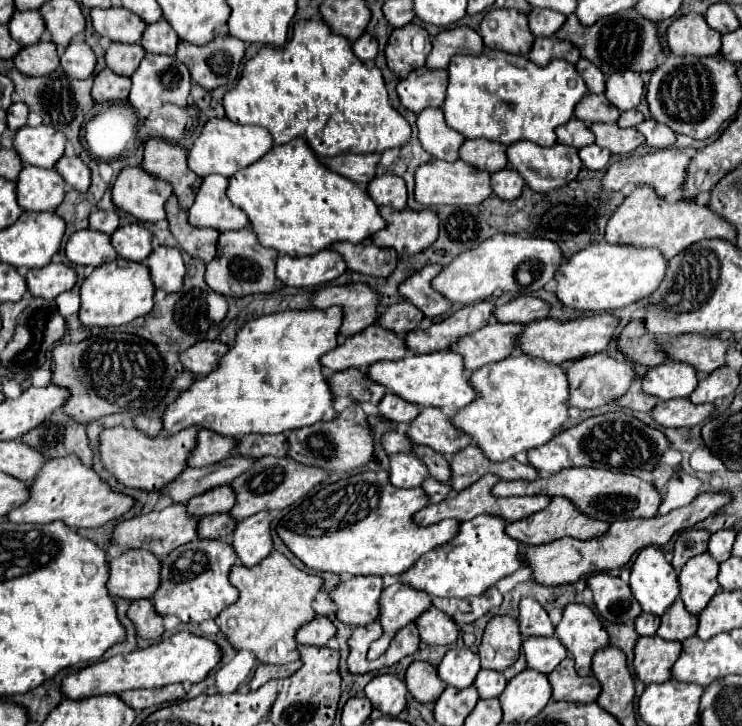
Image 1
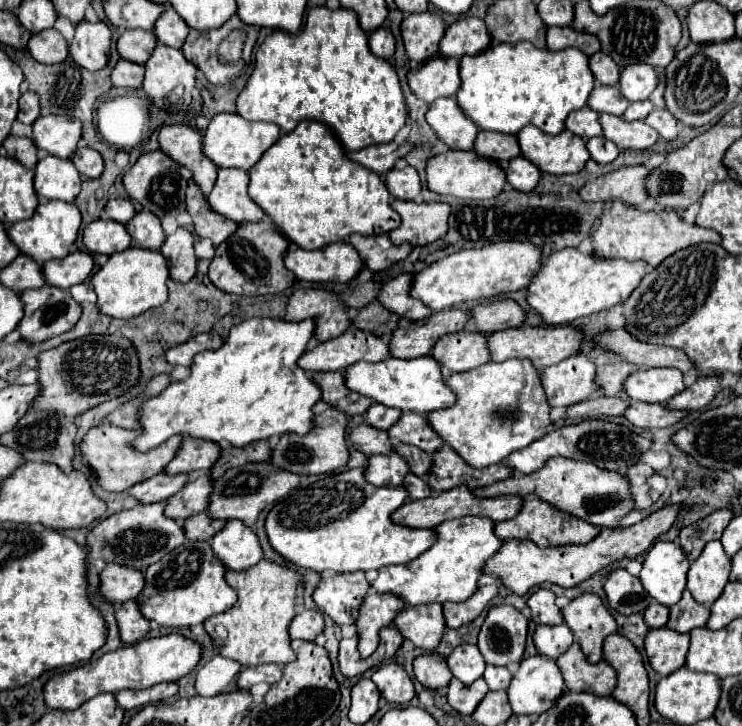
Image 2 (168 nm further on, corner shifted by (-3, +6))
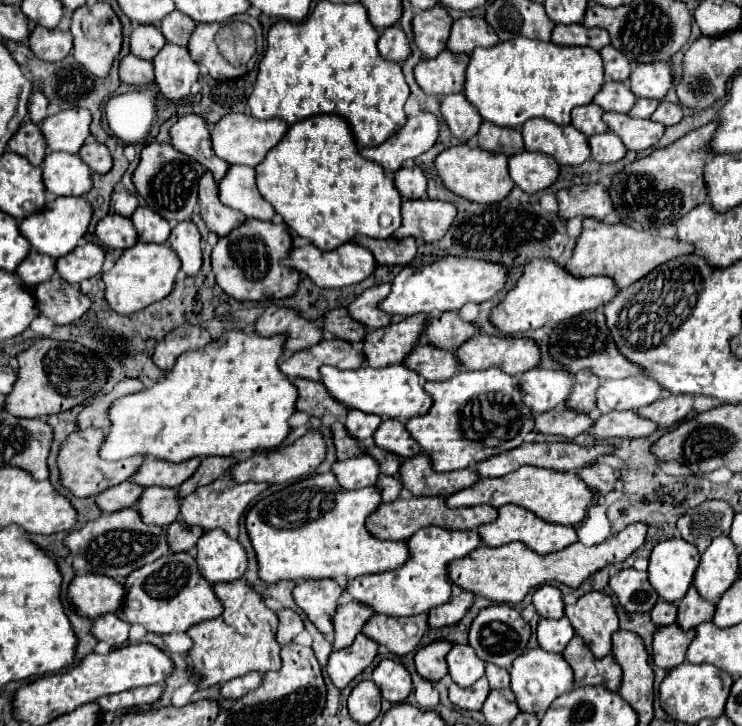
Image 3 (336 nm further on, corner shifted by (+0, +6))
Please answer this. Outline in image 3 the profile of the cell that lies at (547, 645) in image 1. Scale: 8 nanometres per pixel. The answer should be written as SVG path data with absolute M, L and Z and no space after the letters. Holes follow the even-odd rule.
M566 617L562 619L540 619L538 623L538 643L542 649L552 653L562 653L568 641L574 637L574 629Z

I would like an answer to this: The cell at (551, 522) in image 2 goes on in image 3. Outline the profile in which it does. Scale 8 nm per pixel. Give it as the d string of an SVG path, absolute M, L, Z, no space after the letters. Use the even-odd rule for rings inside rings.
M504 505L504 507L500 507L496 521L478 527L478 535L480 535L482 543L486 543L488 547L500 547L500 545L506 545L506 543L512 543L512 541L520 541L528 549L532 549L534 553L540 553L540 555L548 555L548 553L560 551L560 549L564 549L564 547L568 547L568 545L578 541L574 527L546 523L544 519L536 517L534 513L530 513L530 511L526 511L524 507L518 507L518 505Z

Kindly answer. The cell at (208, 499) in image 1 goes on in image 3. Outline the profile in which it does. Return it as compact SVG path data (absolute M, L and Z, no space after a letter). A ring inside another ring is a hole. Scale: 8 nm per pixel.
M144 489L136 503L138 515L146 525L160 525L168 527L172 521L178 519L178 497L176 489Z

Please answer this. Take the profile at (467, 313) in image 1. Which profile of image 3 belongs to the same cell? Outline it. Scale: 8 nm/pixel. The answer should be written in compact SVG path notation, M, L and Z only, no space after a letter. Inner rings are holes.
M406 317L388 327L370 331L364 339L364 359L366 365L372 367L388 367L402 363L404 357L414 349L420 339L420 325L424 325L426 317Z

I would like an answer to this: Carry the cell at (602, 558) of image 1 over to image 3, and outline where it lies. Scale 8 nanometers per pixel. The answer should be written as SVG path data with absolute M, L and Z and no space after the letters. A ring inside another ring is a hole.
M632 523L624 531L608 537L606 541L602 541L598 545L584 547L582 543L572 543L566 549L548 553L548 555L532 553L532 551L528 551L526 545L520 545L520 543L508 543L502 547L480 545L476 551L468 553L468 557L456 559L448 565L448 581L464 591L474 593L476 597L488 599L492 603L512 603L514 605L514 603L520 603L530 589L536 589L544 583L556 581L556 583L564 583L572 589L580 587L582 581L586 581L598 569L612 565L612 563L620 563L626 557L630 557L644 543L646 531L648 531L648 525Z

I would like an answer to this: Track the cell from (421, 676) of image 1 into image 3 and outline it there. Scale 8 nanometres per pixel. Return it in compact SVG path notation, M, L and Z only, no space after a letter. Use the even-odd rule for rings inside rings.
M434 641L422 647L414 657L418 673L428 681L440 681L448 673L444 657L448 655L450 649L452 649L450 641Z

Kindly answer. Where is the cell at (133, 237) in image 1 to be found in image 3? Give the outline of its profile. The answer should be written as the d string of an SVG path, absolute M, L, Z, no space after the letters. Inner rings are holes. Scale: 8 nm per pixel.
M138 207L132 215L134 227L138 231L138 241L142 243L166 243L170 235L168 221L152 211L150 207Z

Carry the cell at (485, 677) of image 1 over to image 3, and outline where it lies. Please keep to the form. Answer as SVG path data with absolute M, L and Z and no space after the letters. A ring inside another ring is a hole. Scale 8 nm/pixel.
M486 665L486 677L488 677L492 689L510 687L510 675L506 669L500 669L496 665Z

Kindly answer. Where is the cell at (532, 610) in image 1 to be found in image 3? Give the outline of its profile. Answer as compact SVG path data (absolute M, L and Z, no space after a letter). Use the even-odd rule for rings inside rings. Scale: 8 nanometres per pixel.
M542 585L532 599L536 611L540 617L552 617L560 619L564 617L564 603L562 603L562 593L556 585Z

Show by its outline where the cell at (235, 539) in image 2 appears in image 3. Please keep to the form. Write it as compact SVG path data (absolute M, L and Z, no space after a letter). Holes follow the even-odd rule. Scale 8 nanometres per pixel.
M218 529L204 533L196 543L200 575L210 583L230 583L246 571L246 551L236 539L224 537Z

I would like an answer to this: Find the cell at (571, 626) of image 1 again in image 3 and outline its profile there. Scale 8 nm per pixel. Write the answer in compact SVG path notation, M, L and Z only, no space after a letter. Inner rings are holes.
M602 591L582 595L574 605L566 605L566 617L584 639L594 657L602 659L612 649L612 633L618 631L618 615L612 597Z

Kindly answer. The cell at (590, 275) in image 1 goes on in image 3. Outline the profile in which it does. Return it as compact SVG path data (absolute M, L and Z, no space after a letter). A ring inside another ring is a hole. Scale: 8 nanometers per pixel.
M532 259L524 265L518 283L492 307L490 323L504 335L518 335L548 323L560 323L564 317L576 317L576 313L582 313L584 309L606 305L614 295L618 295L618 287L608 277L570 277L570 273L554 261Z

